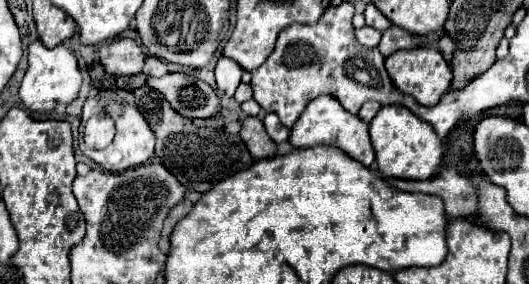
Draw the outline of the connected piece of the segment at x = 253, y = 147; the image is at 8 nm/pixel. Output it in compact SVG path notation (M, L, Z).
M247 116L241 124L241 140L249 148L251 156L255 160L261 158L271 158L277 152L277 144L267 136L263 122L257 116Z

